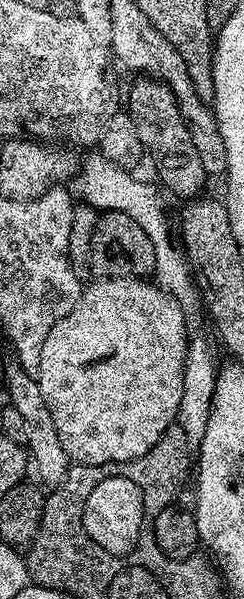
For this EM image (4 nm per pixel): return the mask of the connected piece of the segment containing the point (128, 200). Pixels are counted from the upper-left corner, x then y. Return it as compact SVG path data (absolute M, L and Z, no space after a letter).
M95 155L82 173L82 181L86 184L86 197L95 205L91 205L95 210L122 213L125 217L136 219L136 223L144 227L144 235L148 235L148 239L152 239L156 247L156 267L153 276L175 301L179 301L184 307L191 307L190 305L196 304L198 299L200 301L200 289L183 250L178 250L170 238L170 225L166 222L166 209L162 206L162 197L148 182L133 177L130 172L129 168L114 165L105 157Z

